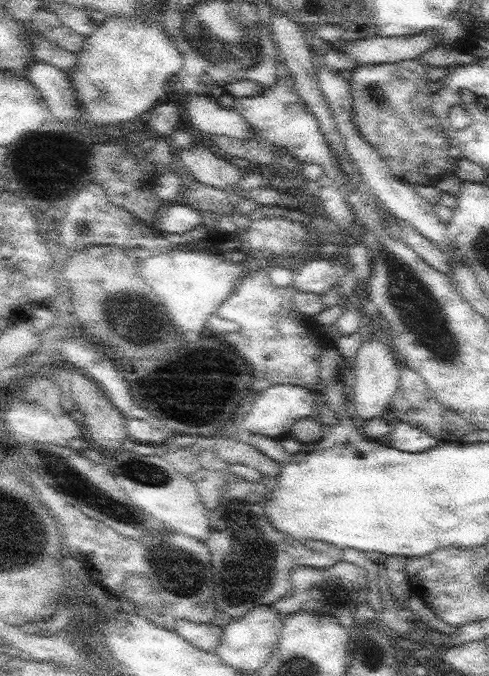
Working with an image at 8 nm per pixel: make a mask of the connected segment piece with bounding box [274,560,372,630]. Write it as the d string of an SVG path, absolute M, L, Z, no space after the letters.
M342 560L338 566L326 568L304 568L300 566L292 573L292 593L274 602L278 614L285 619L292 612L310 610L314 614L332 614L344 628L350 630L356 623L358 606L367 603L372 589L368 586L368 571L350 562Z

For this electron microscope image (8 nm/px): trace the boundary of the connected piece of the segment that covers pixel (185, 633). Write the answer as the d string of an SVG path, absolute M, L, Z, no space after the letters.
M184 619L176 621L175 631L194 646L216 652L220 645L223 628L214 622L193 623Z

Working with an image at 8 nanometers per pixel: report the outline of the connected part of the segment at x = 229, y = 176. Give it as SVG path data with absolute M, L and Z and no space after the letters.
M203 143L188 149L179 149L175 155L197 181L206 185L224 189L226 186L238 186L237 182L242 179L243 173L238 166L231 164L228 158L210 150Z

